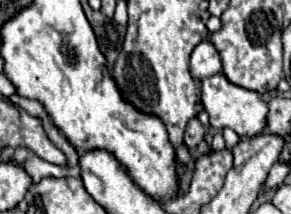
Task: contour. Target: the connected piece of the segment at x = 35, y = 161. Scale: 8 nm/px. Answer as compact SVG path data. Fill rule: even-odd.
M33 153L27 157L27 161L23 163L23 167L25 167L25 171L31 175L33 183L39 183L39 181L41 181L43 177L47 177L47 175L51 175L51 177L80 177L80 168L78 165L75 167L53 165L53 163L43 161L41 157L37 157L37 155L33 155Z

